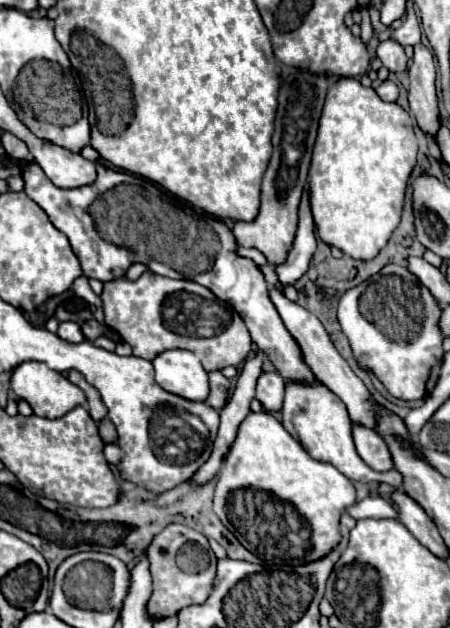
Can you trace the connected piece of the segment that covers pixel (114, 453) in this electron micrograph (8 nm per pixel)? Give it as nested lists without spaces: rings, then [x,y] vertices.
[[[106,444],[104,454],[106,454],[106,458],[108,458],[108,462],[110,462],[112,466],[116,466],[116,464],[124,458],[124,452],[122,452],[122,448],[120,448],[118,444]]]

